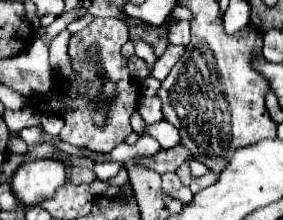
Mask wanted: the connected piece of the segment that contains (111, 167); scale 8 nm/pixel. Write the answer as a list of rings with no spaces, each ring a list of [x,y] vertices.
[[[119,162],[95,163],[93,169],[99,180],[108,181],[118,174],[122,166]]]

